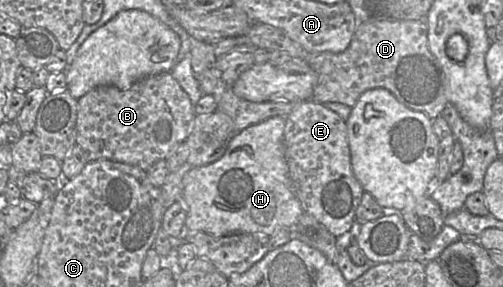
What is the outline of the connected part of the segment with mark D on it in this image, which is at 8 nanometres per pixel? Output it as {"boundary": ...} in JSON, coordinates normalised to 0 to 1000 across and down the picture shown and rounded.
{"boundary":[[[734,66],[710,87],[688,174],[616,185],[606,209],[630,261],[616,348],[672,355],[702,373],[718,328],[765,307],[809,376],[845,394],[857,418],[893,362],[879,233],[851,167],[847,70]]]}

